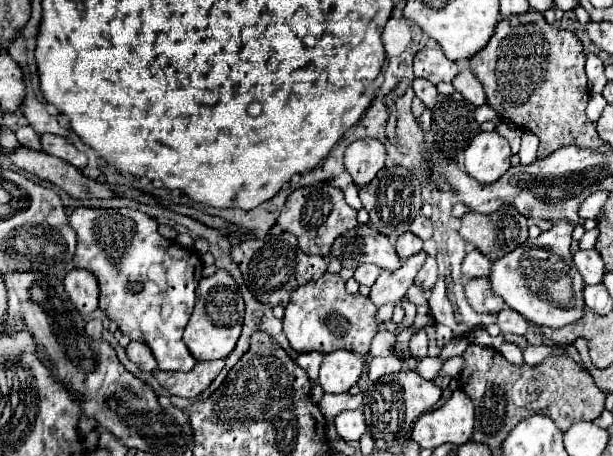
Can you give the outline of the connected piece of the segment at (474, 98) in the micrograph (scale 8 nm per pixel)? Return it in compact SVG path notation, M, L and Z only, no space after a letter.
M461 71L453 81L453 87L473 105L483 105L485 103L485 91L483 91L483 85L479 83L479 79L469 71Z

